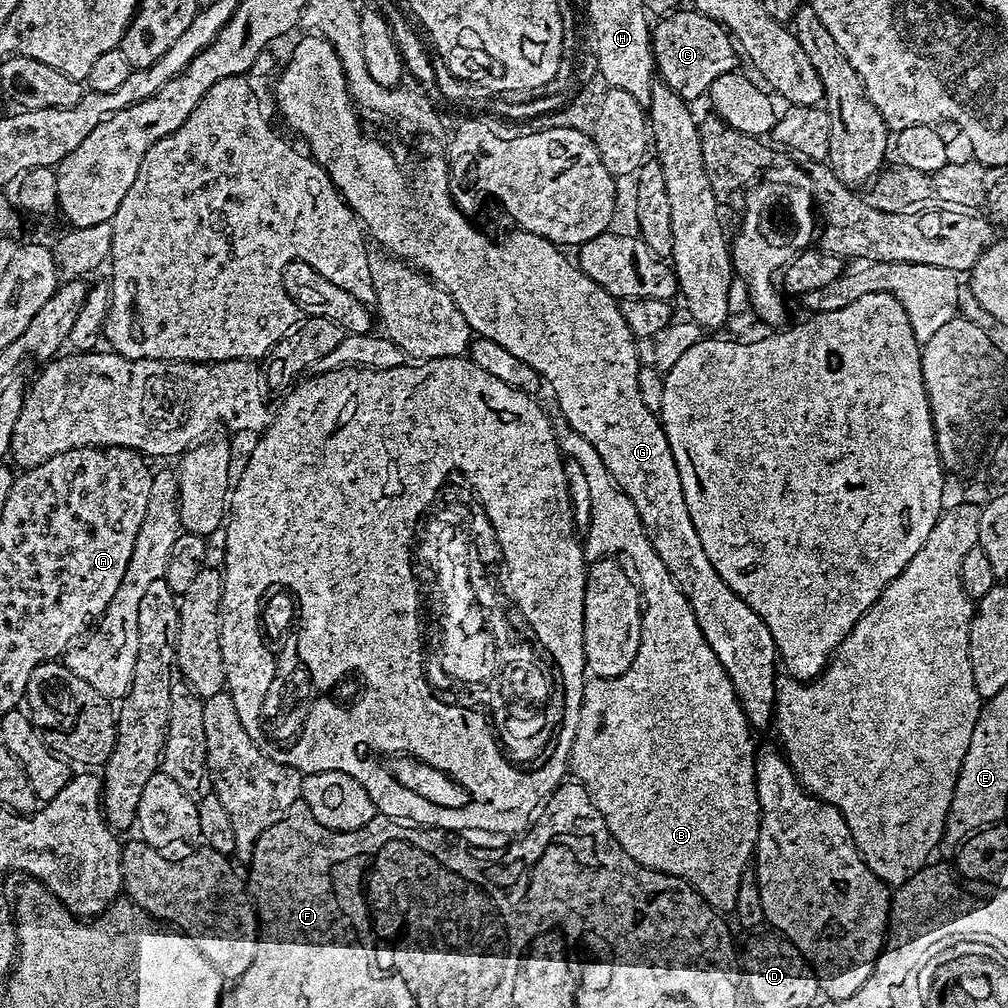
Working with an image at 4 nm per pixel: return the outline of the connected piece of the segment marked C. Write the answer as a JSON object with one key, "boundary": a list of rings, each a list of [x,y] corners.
{"boundary":[[[685,10],[673,11],[671,14],[657,19],[660,20],[657,22],[657,24],[655,21],[654,27],[652,28],[652,56],[656,60],[657,69],[659,69],[659,71],[662,73],[663,79],[670,85],[672,89],[674,89],[679,94],[679,96],[683,100],[692,102],[695,101],[695,96],[703,97],[705,93],[707,93],[709,86],[714,82],[714,78],[718,78],[719,76],[721,76],[722,74],[726,74],[727,72],[737,71],[738,64],[736,64],[736,52],[738,56],[738,48],[734,43],[732,37],[728,35],[728,30],[726,28],[723,28],[723,26],[721,26],[718,21],[712,20],[709,16],[703,16],[703,14],[695,10],[687,10],[688,12],[684,11]]]}

